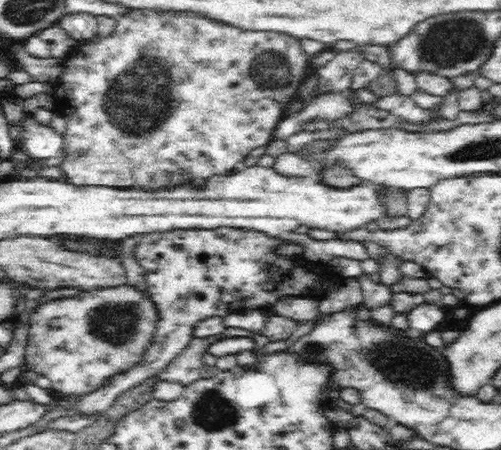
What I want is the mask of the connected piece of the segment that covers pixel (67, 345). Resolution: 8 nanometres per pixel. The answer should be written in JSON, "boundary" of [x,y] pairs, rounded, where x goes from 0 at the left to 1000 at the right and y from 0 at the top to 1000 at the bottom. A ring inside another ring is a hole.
{"boundary":[[[212,636],[164,644],[146,662],[96,667],[76,676],[60,698],[48,804],[60,827],[100,844],[108,876],[168,880],[214,856],[226,836],[281,807],[305,764],[315,716],[317,693],[307,669],[293,647],[279,649],[267,636]]]}

